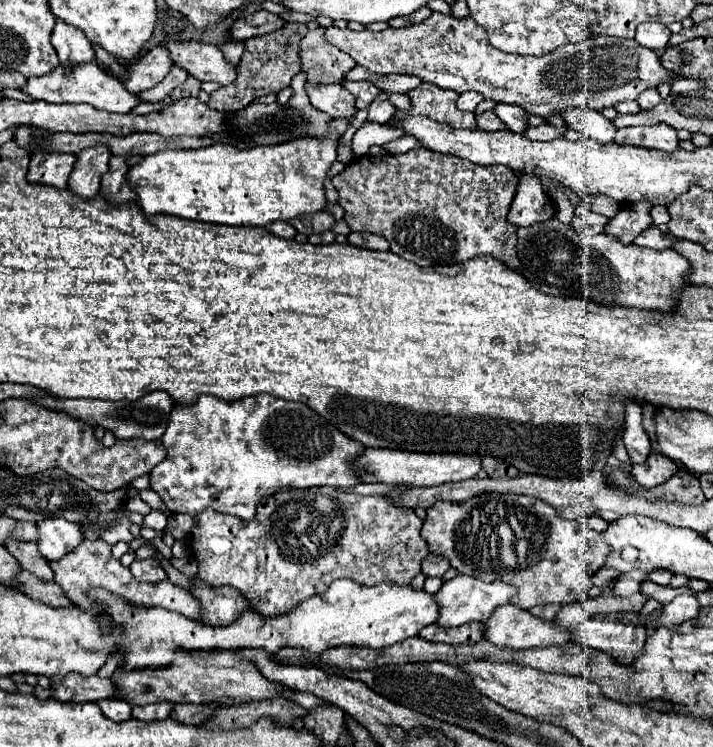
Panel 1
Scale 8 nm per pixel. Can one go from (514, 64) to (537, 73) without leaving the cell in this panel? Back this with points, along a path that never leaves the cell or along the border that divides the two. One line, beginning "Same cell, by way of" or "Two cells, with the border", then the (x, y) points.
Same cell, by way of (522, 77)

